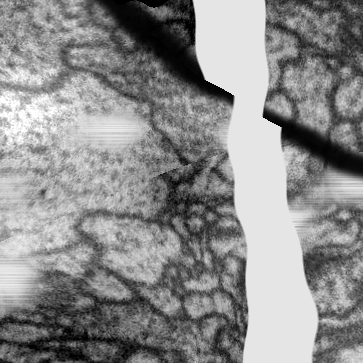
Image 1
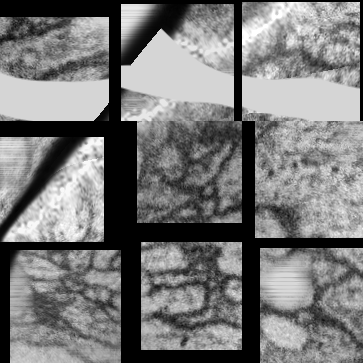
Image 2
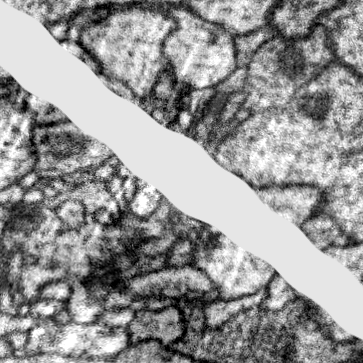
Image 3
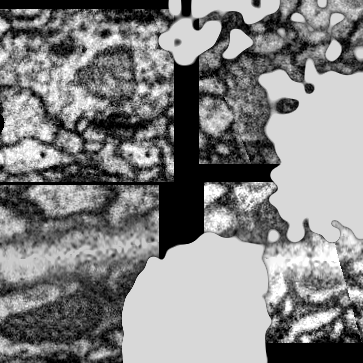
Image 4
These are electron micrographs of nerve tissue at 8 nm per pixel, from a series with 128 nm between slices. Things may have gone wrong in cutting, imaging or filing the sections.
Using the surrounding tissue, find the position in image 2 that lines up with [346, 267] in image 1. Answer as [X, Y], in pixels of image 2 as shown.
[49, 294]

